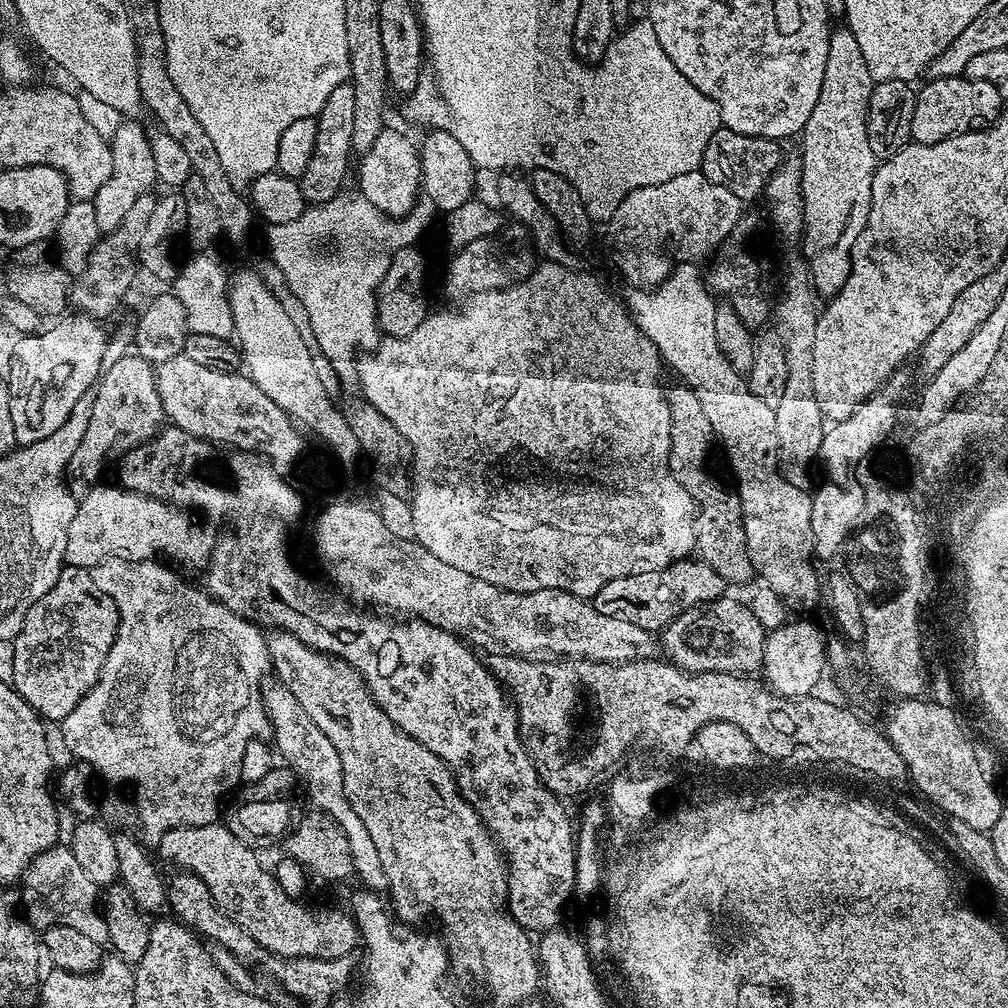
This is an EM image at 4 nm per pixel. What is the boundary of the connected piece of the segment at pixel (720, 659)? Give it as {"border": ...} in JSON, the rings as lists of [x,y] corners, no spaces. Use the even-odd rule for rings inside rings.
{"border":[[[725,594],[705,604],[696,604],[665,625],[662,629],[662,648],[672,655],[669,656],[671,663],[686,672],[737,674],[755,673],[763,665],[766,631],[747,603],[739,604],[730,596]]]}

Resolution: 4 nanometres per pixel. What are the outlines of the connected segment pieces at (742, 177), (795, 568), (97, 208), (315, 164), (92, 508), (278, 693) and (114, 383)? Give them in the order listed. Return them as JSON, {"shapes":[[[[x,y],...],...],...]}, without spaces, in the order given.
{"shapes":[[[[722,126],[707,143],[700,171],[710,182],[726,185],[741,203],[748,204],[750,200],[759,199],[767,180],[783,163],[784,154],[780,147],[779,141],[738,134]]],[[[680,262],[660,281],[655,290],[629,287],[627,311],[632,323],[660,352],[661,361],[677,372],[679,379],[698,394],[698,402],[710,421],[710,430],[715,443],[724,447],[724,456],[736,475],[735,495],[740,498],[740,512],[744,515],[744,529],[748,552],[752,556],[754,572],[765,580],[767,587],[776,592],[789,609],[812,608],[822,600],[822,580],[816,577],[814,561],[815,540],[811,530],[811,495],[791,484],[780,473],[782,461],[778,446],[778,418],[776,409],[766,406],[758,394],[748,389],[747,379],[730,364],[719,349],[715,337],[715,312],[717,301],[710,291],[705,273],[696,262]]],[[[121,122],[116,125],[115,132],[110,137],[112,146],[112,176],[98,186],[96,197],[92,199],[94,214],[98,218],[98,230],[102,234],[113,232],[126,218],[130,206],[138,202],[143,192],[149,191],[157,183],[154,158],[149,144],[149,133],[144,133],[140,122]]],[[[345,82],[334,86],[316,116],[316,137],[314,138],[314,152],[304,173],[298,177],[298,183],[305,201],[315,206],[325,204],[341,195],[344,184],[344,174],[348,170],[348,158],[352,156],[352,138],[354,136],[354,90],[351,83]]],[[[91,485],[84,498],[79,501],[79,511],[74,516],[74,522],[67,535],[65,565],[72,568],[91,569],[103,560],[118,553],[133,556],[135,559],[153,559],[154,554],[168,554],[170,557],[188,564],[203,565],[210,557],[211,550],[216,544],[215,530],[192,520],[191,513],[184,511],[179,505],[171,501],[154,499],[152,496],[130,492],[119,485],[102,486]]],[[[279,682],[265,683],[262,689],[264,697],[264,709],[268,712],[268,722],[271,735],[276,735],[274,748],[282,757],[283,763],[298,775],[302,788],[308,791],[312,799],[311,807],[318,812],[326,812],[340,826],[346,834],[346,840],[350,842],[350,854],[352,855],[352,871],[358,877],[361,885],[372,890],[384,890],[389,887],[388,875],[382,868],[382,858],[378,856],[378,849],[374,846],[374,838],[370,838],[370,830],[366,830],[366,822],[358,818],[354,806],[350,806],[350,798],[346,798],[346,786],[342,786],[342,758],[338,758],[338,750],[334,750],[334,742],[318,730],[318,726],[298,706],[298,698],[290,694],[285,684]]],[[[129,354],[107,365],[95,385],[94,393],[90,424],[71,460],[71,467],[76,468],[77,474],[87,482],[99,481],[115,452],[126,453],[152,439],[166,420],[156,385],[156,369],[143,355]]]]}

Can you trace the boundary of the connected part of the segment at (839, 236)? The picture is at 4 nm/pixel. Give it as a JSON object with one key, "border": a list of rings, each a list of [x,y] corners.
{"border":[[[847,26],[833,27],[828,38],[828,57],[826,58],[826,74],[822,78],[822,94],[818,94],[818,103],[815,104],[814,111],[811,112],[804,127],[802,133],[804,145],[801,146],[801,154],[799,153],[798,156],[800,169],[802,170],[802,202],[804,203],[804,230],[802,233],[804,248],[802,247],[802,256],[808,265],[808,275],[813,289],[821,297],[824,295],[824,298],[835,296],[838,290],[842,290],[842,286],[846,286],[846,278],[850,278],[850,270],[852,269],[854,242],[858,242],[858,234],[862,234],[862,230],[866,226],[866,218],[870,218],[872,183],[878,163],[878,157],[874,154],[874,150],[870,150],[870,138],[868,137],[868,99],[873,87],[874,81],[870,74],[870,66],[866,66],[866,58],[862,58],[862,49],[858,46],[858,38],[854,38],[854,34]]]}

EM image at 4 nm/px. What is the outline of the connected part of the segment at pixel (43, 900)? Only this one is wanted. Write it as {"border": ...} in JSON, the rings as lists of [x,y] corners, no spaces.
{"border":[[[60,844],[33,856],[22,877],[22,908],[33,925],[73,926],[91,938],[103,937],[104,918],[100,909],[100,888],[78,863],[71,847]]]}

